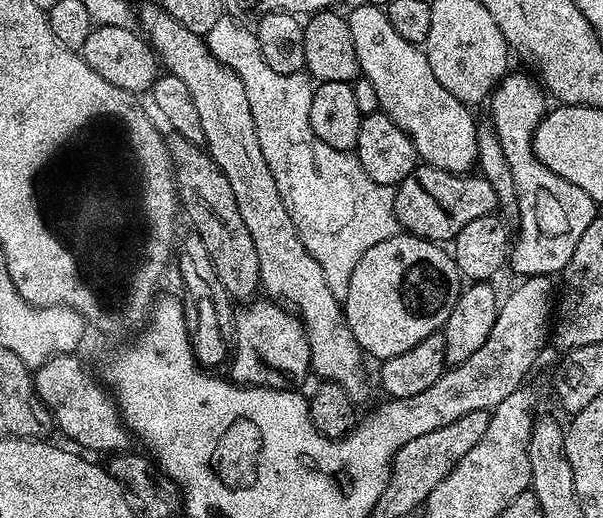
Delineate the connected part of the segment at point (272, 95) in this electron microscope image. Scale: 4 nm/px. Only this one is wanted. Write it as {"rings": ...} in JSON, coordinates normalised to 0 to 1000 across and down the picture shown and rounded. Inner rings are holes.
{"rings":[[[386,33],[357,41],[343,69],[347,93],[365,122],[381,129],[403,156],[410,172],[410,195],[420,212],[430,280],[436,288],[436,303],[443,303],[443,319],[449,319],[449,342],[456,342],[456,357],[463,357],[463,380],[469,380],[469,396],[476,396],[476,411],[483,411],[483,427],[489,427],[489,442],[499,452],[509,488],[516,488],[516,496],[529,504],[549,566],[556,566],[556,573],[569,581],[575,573],[575,550],[582,550],[582,527],[589,527],[589,512],[595,512],[595,496],[602,496],[602,488],[609,488],[615,473],[629,473],[629,465],[642,465],[650,454],[660,452],[658,402],[652,396],[653,363],[632,361],[615,349],[590,297],[549,288],[542,272],[529,272],[529,264],[519,261],[516,187],[521,154],[506,141],[456,141],[456,133],[443,125],[430,95],[425,66],[393,44],[398,42]]]}

